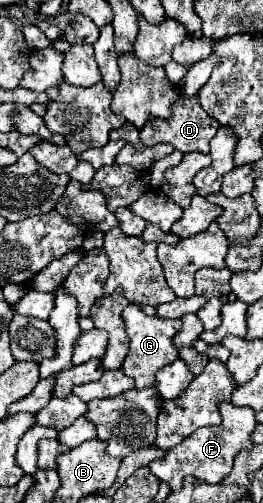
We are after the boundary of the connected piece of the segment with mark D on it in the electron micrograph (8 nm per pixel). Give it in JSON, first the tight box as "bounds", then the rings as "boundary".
{"bounds":[141,96,219,154],"boundary":[[[179,96],[177,102],[173,104],[173,114],[167,120],[151,120],[143,130],[141,130],[141,142],[145,146],[155,146],[155,144],[171,144],[175,146],[175,150],[187,154],[187,152],[203,152],[209,154],[209,142],[215,136],[215,132],[219,130],[217,120],[211,120],[211,116],[207,116],[207,112],[199,106],[197,98],[187,98],[187,96]]]}

